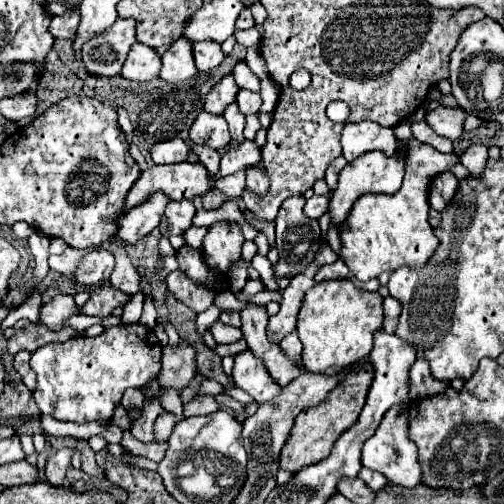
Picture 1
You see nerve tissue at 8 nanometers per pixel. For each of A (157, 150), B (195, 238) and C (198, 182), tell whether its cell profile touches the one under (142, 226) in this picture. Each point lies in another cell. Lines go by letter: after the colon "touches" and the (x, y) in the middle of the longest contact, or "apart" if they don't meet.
A: apart
B: apart
C: touches (148, 197)

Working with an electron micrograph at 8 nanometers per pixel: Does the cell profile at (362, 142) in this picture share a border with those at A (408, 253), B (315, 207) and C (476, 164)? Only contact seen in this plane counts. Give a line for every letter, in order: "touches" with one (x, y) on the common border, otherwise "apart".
A: touches (394, 135)
B: apart
C: apart

